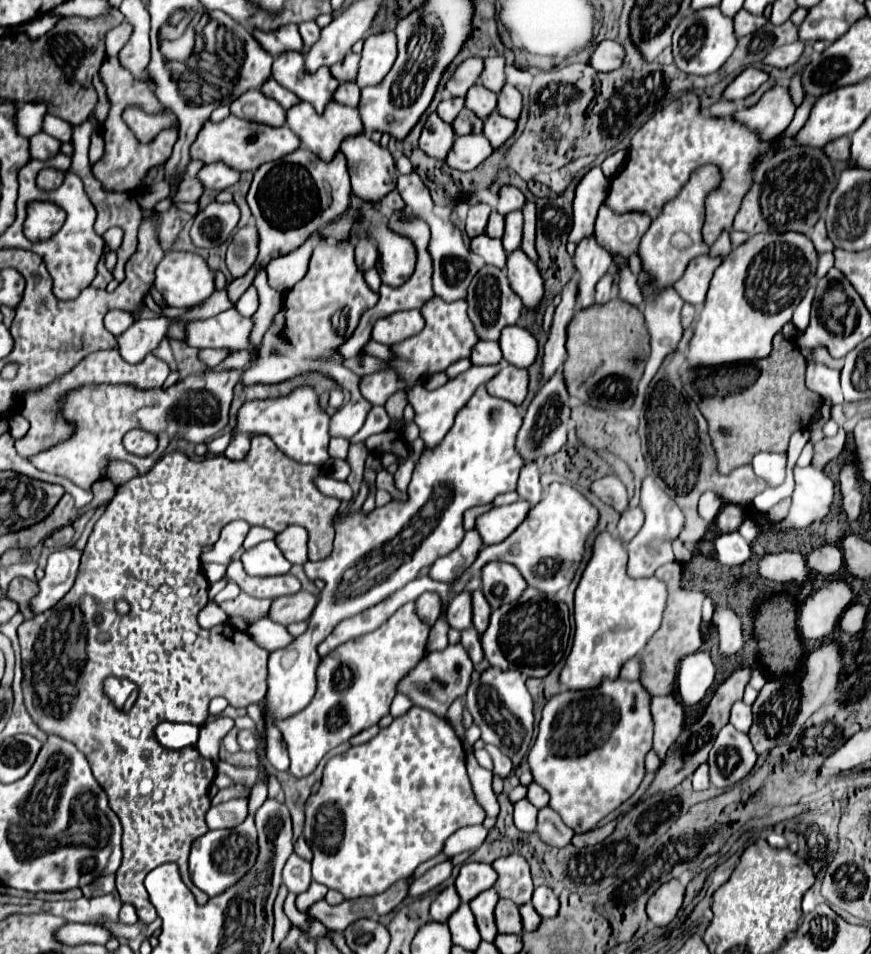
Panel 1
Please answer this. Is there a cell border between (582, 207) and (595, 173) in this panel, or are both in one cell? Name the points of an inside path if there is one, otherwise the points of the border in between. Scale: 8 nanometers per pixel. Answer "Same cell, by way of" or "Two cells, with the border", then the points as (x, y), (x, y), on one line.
Same cell, by way of (586, 190)

